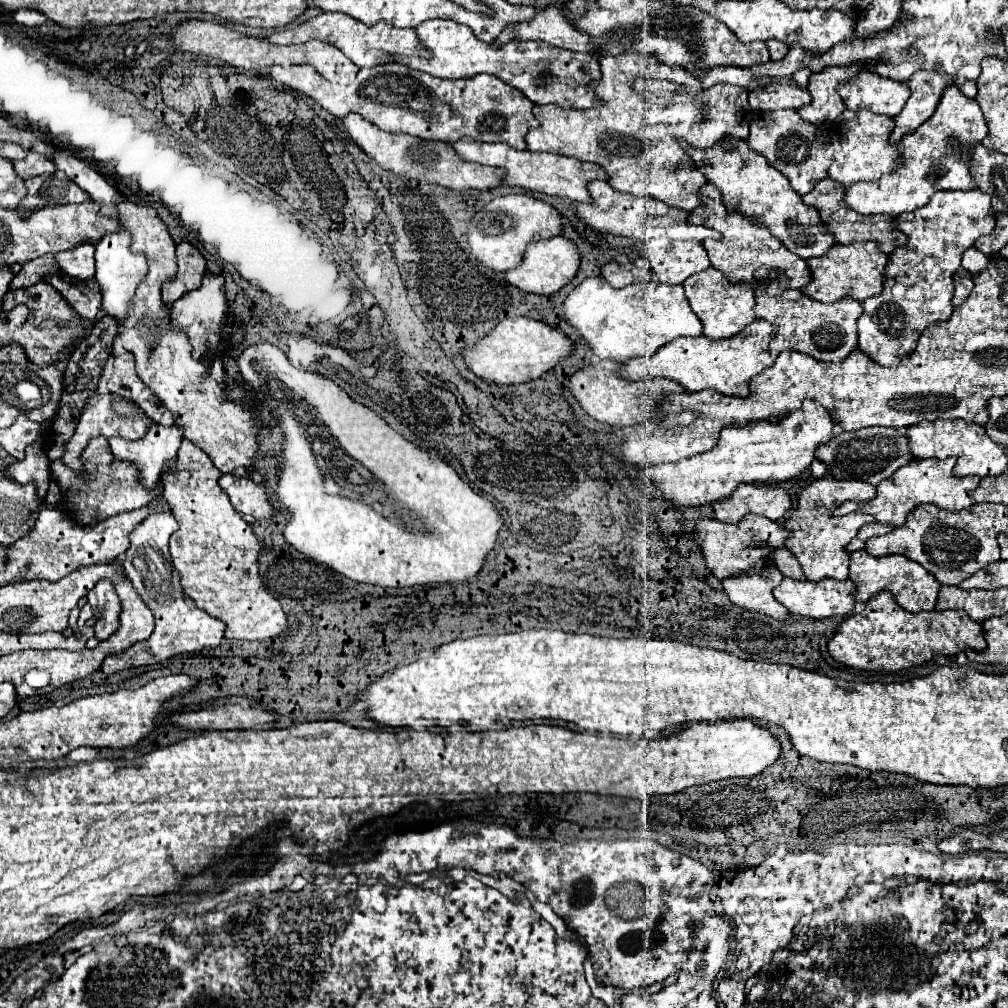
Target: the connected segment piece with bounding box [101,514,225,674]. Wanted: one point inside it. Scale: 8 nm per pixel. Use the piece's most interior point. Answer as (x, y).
(180, 627)

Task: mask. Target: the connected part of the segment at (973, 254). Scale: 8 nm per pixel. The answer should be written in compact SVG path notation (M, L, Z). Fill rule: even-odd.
M969 248L969 250L963 254L963 262L961 262L961 266L963 266L965 270L969 270L971 274L977 274L977 272L983 270L987 264L989 264L989 258L987 258L983 252L979 252L977 248Z

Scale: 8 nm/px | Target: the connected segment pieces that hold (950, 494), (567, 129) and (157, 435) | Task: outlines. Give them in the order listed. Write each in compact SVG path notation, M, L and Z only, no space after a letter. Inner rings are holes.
M927 458L927 460L915 460L915 464L903 466L897 470L897 476L893 480L883 480L877 486L877 498L873 498L871 502L863 502L863 504L855 504L855 502L845 502L839 510L835 510L835 516L845 516L849 512L865 512L875 516L877 522L883 524L897 524L903 526L907 520L907 514L919 506L919 504L935 504L939 508L945 510L963 510L963 508L971 508L975 504L975 500L969 496L971 490L977 488L979 484L979 476L971 476L971 478L957 478L953 474L955 468L955 458L945 458L945 460L937 460L937 458Z
M625 52L621 56L599 57L603 80L595 82L593 90L603 100L603 106L591 108L591 110L565 110L553 104L547 106L534 106L533 113L541 122L537 128L531 128L527 134L527 146L533 152L553 152L561 156L571 156L583 162L595 162L603 166L609 174L609 184L627 194L635 196L653 196L669 206L683 208L687 212L701 208L701 186L707 182L707 178L699 172L691 156L681 146L681 140L687 144L697 144L697 148L711 148L715 144L723 144L723 148L731 150L731 144L727 138L743 140L749 134L749 122L751 122L751 106L747 102L749 90L727 86L727 84L715 84L713 88L701 88L701 82L695 80L691 74L687 74L679 66L667 66L659 64L659 60L651 56L643 56L639 52ZM637 78L651 78L651 80L669 80L683 86L683 92L657 92L653 96L639 96L633 92L631 84ZM707 104L707 114L701 114L701 106Z
M153 424L141 440L123 440L123 438L109 438L109 446L119 460L129 460L139 468L141 484L153 490L159 482L159 476L165 466L175 466L175 456L179 444L183 440L183 430L179 426L161 426Z

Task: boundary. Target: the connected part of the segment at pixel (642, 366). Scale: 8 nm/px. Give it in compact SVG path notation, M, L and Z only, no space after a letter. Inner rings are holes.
M755 320L743 332L727 340L711 340L705 336L699 338L675 338L665 344L651 358L633 358L621 368L621 376L627 380L643 380L655 376L667 376L679 382L687 392L713 388L725 396L749 396L749 382L753 376L773 366L775 358L771 356L769 342L775 336L775 326L765 320Z

